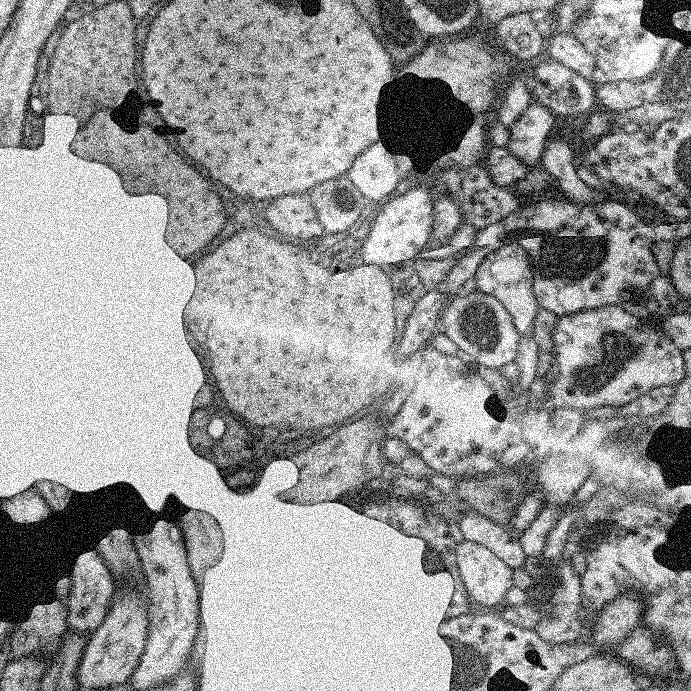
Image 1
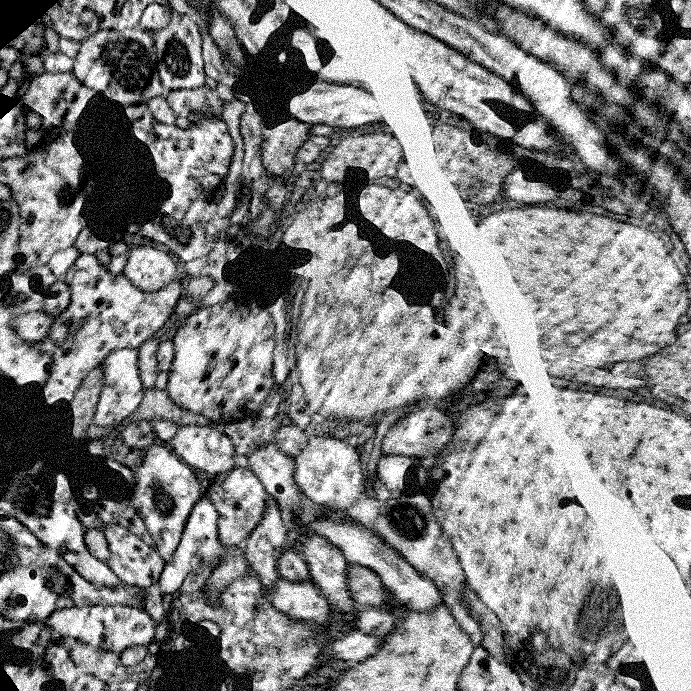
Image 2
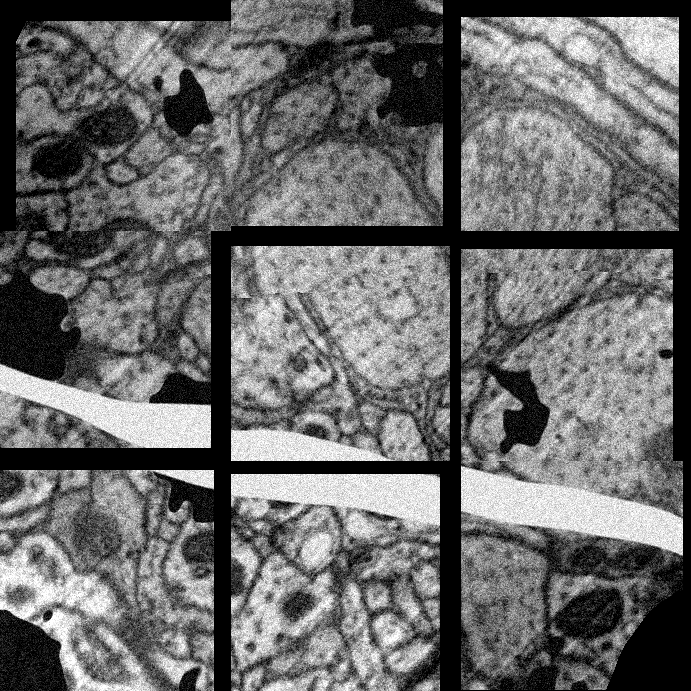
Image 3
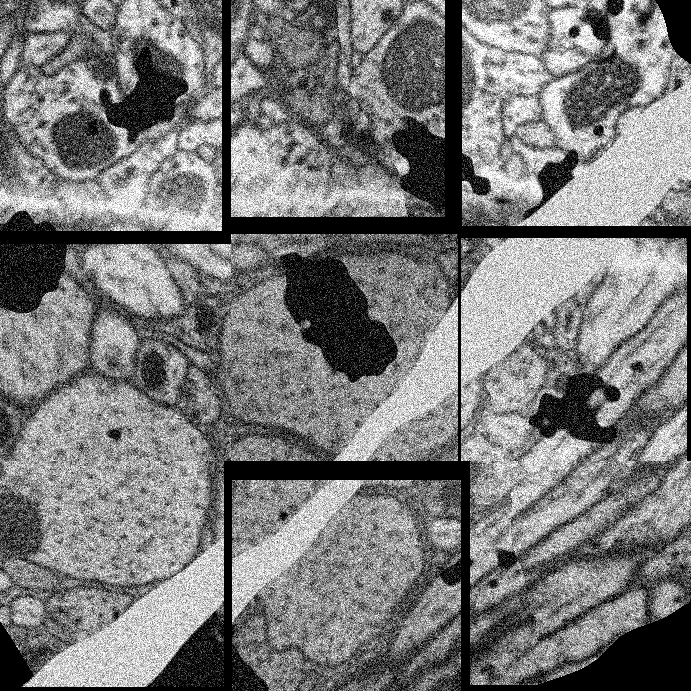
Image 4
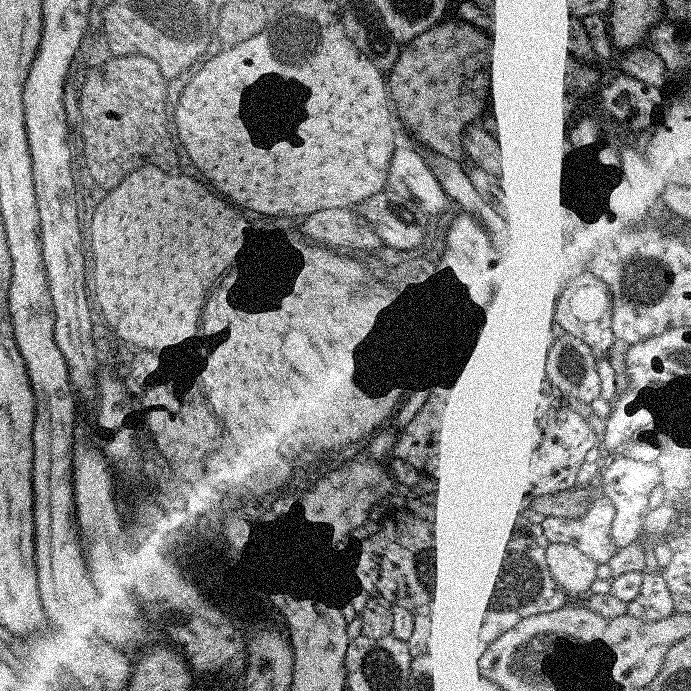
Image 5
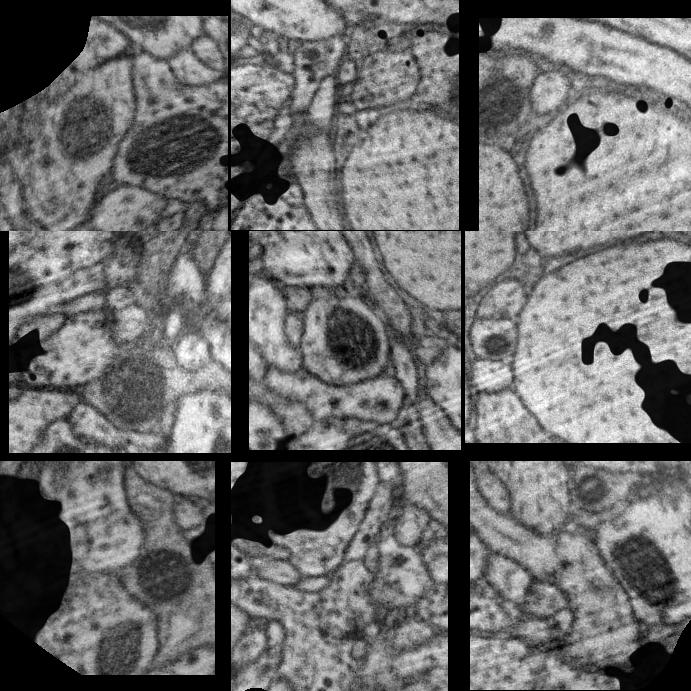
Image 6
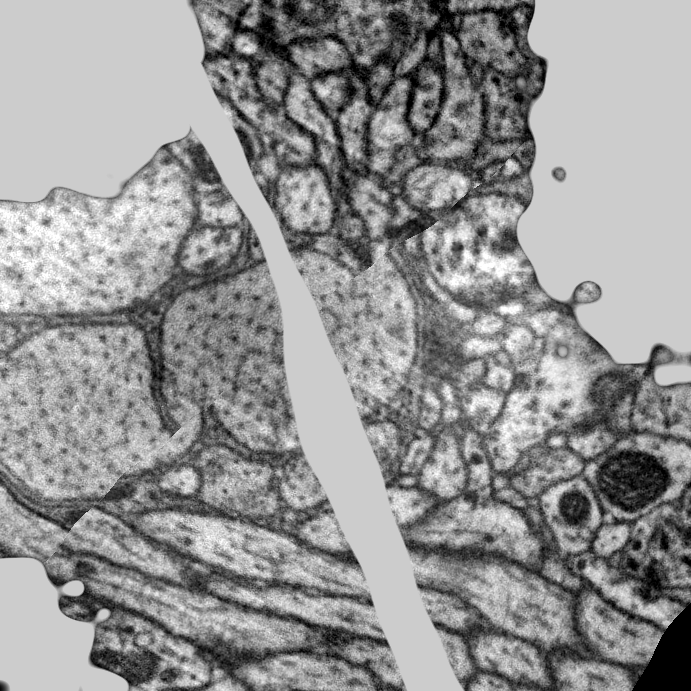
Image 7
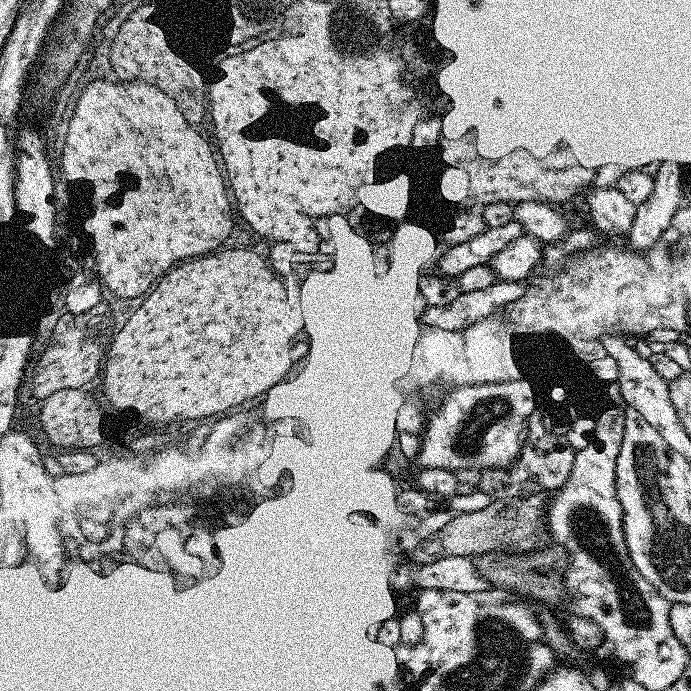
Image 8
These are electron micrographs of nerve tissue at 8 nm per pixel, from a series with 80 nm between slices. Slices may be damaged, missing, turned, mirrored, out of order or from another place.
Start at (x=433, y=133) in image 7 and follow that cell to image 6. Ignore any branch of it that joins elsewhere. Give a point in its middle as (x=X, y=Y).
(x=218, y=448)

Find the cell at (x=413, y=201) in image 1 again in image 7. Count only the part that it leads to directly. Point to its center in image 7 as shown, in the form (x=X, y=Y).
(x=306, y=203)

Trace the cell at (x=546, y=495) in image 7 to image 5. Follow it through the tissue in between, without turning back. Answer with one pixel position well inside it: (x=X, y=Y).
(x=384, y=671)

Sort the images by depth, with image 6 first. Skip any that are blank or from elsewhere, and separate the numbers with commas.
6, 4, 1, 5, 3, 8, 2, 7

